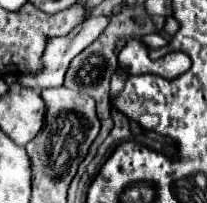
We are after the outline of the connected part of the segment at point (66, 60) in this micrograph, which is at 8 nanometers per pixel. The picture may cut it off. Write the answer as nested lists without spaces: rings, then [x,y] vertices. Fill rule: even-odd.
[[[88,17],[82,25],[78,25],[72,33],[64,37],[56,37],[48,41],[44,51],[44,69],[38,75],[20,75],[20,85],[32,89],[48,89],[60,87],[64,83],[64,75],[68,71],[70,61],[84,51],[90,43],[98,39],[98,35],[108,25],[106,17]]]

